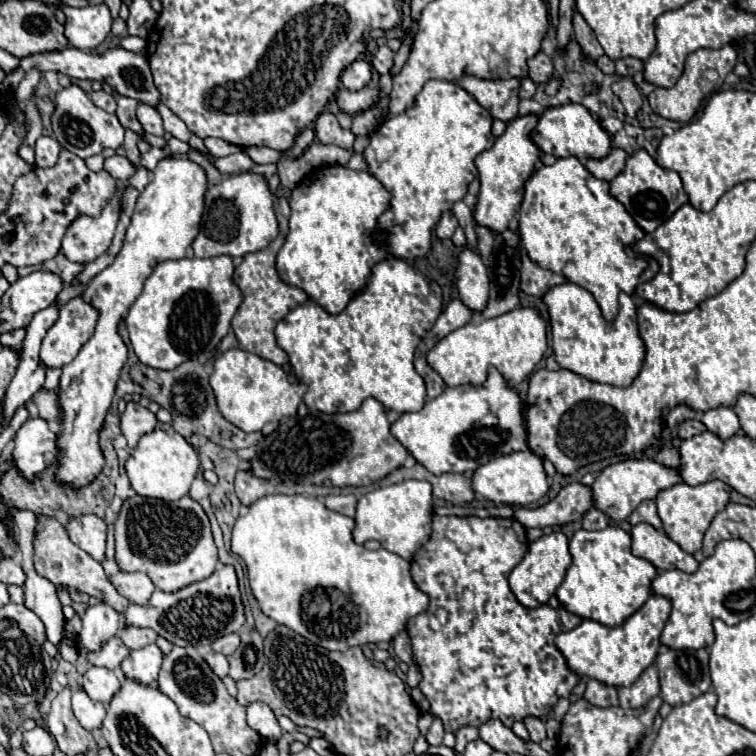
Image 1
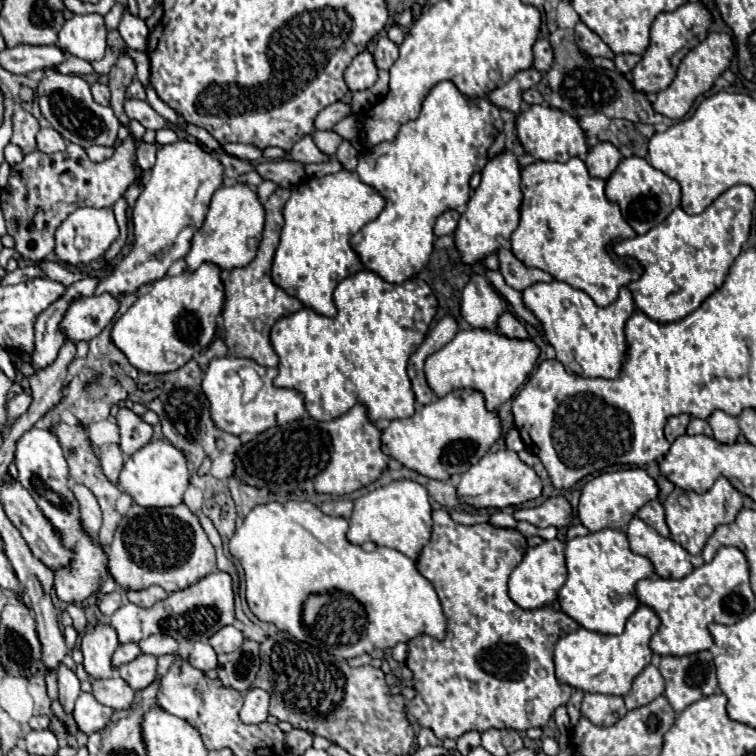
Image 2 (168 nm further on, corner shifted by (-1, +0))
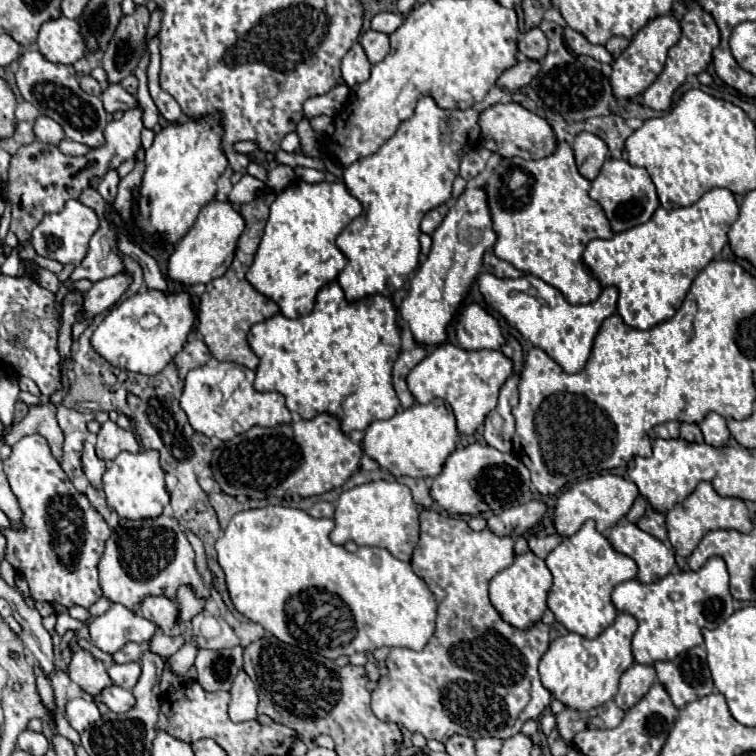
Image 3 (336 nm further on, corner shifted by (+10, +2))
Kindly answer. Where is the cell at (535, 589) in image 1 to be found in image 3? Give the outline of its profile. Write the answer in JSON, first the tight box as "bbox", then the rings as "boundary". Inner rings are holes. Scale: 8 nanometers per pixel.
{"bbox":[489,550,551,628],"boundary":[[[531,550],[525,554],[517,554],[515,562],[495,574],[495,578],[489,582],[489,598],[495,610],[503,616],[505,622],[509,622],[515,628],[529,628],[533,622],[541,620],[543,612],[547,610],[547,592],[551,588],[551,572],[543,558],[535,556]]]}

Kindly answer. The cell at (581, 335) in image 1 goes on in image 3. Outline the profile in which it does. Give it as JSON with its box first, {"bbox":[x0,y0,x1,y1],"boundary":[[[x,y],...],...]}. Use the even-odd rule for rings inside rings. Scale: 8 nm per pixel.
{"bbox":[477,272,619,374],"boundary":[[[481,272],[477,282],[485,302],[491,304],[513,328],[517,328],[525,340],[545,350],[567,374],[577,374],[585,368],[601,322],[617,312],[619,290],[615,286],[603,288],[601,296],[591,304],[569,304],[557,288],[549,286],[533,274],[511,280]]]}

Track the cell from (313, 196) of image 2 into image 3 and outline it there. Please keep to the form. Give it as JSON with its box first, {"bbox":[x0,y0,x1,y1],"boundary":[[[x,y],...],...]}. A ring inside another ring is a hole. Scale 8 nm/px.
{"bbox":[247,180,363,318],"boundary":[[[295,180],[271,204],[265,234],[261,238],[255,260],[247,272],[247,280],[267,298],[275,300],[281,314],[301,318],[313,312],[313,302],[321,286],[337,280],[347,258],[335,244],[335,238],[347,224],[361,214],[363,206],[349,194],[343,182],[309,184]]]}

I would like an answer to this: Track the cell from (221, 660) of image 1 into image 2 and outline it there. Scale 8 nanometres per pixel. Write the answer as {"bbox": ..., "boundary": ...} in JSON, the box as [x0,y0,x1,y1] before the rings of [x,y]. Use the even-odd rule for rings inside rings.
{"bbox":[188,642,218,672],"boundary":[[[194,642],[194,648],[192,652],[188,654],[188,662],[202,670],[202,672],[208,672],[208,670],[214,670],[218,660],[216,660],[216,652],[210,644],[204,644],[204,642]]]}

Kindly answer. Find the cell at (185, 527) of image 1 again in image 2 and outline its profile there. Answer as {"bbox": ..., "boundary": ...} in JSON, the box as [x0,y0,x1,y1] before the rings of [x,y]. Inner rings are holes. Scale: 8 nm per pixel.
{"bbox":[108,504,214,592],"boundary":[[[134,504],[116,528],[114,540],[108,548],[110,576],[124,590],[160,586],[166,592],[176,592],[196,584],[214,572],[214,568],[214,548],[196,514],[192,514],[184,504],[174,508],[140,508]]]}

